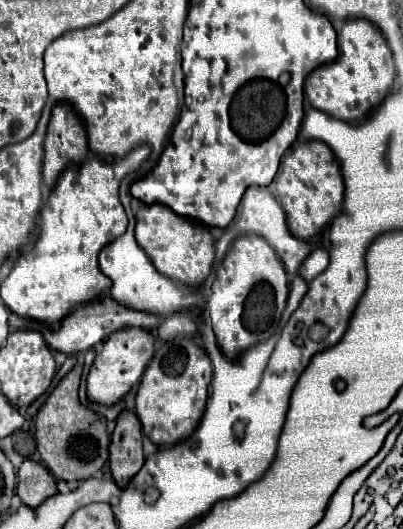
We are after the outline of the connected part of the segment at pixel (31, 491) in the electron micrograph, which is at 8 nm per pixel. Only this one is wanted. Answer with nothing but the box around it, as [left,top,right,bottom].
[17,460,57,508]

